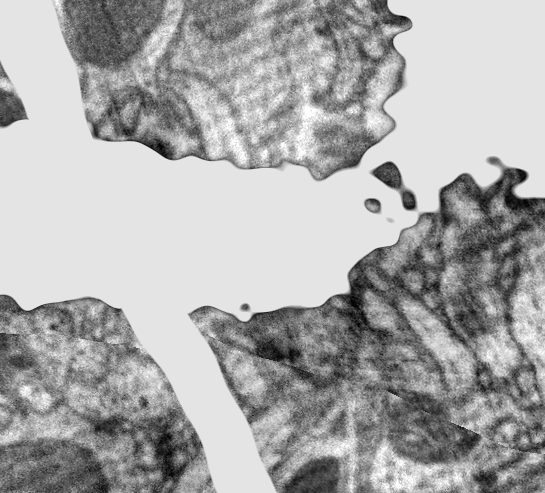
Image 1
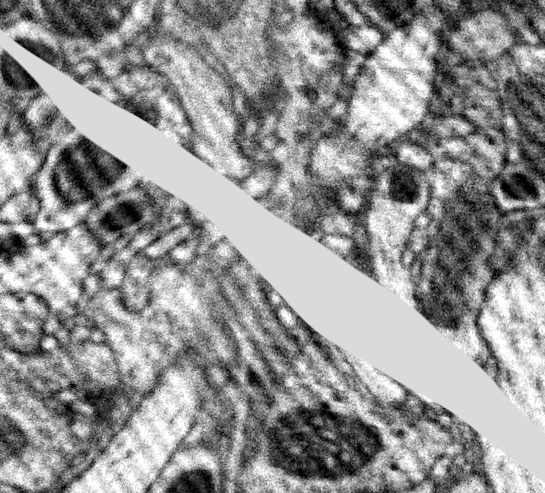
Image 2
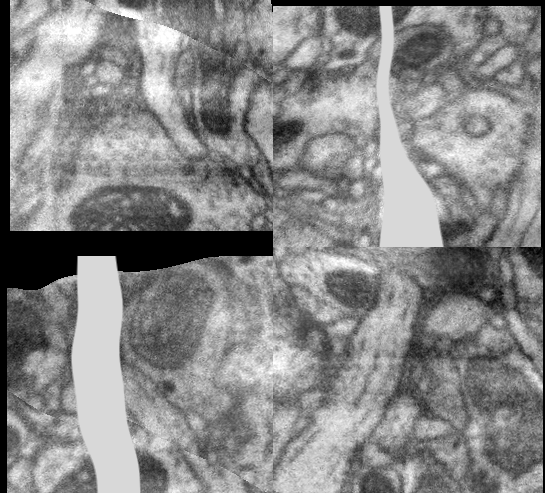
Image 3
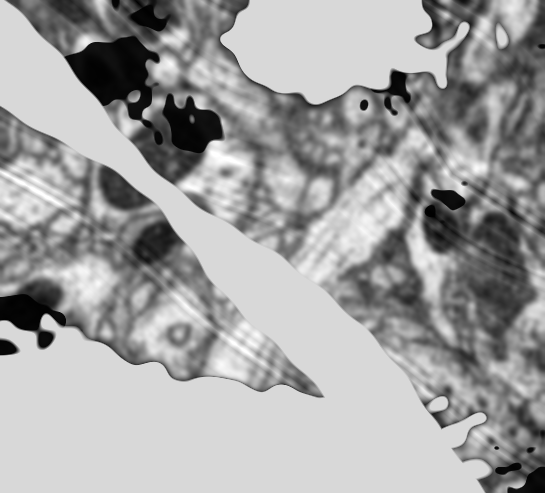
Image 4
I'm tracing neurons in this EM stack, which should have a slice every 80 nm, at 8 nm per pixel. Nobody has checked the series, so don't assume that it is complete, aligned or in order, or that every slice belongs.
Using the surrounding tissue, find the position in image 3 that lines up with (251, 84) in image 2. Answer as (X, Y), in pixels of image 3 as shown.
(213, 416)

